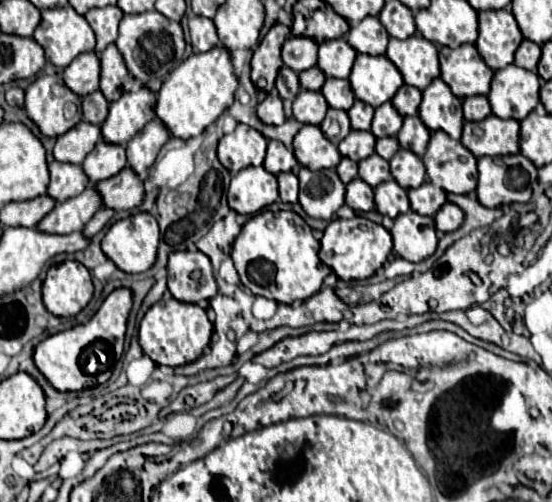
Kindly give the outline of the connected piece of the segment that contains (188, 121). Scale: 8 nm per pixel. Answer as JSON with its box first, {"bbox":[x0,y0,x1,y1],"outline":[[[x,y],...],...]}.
{"bbox":[157,46,237,140],"outline":[[[213,46],[207,54],[191,54],[183,60],[163,82],[157,92],[157,118],[165,122],[173,136],[183,140],[201,134],[213,120],[217,120],[233,102],[237,90],[237,74],[233,68],[233,58],[223,46]]]}

